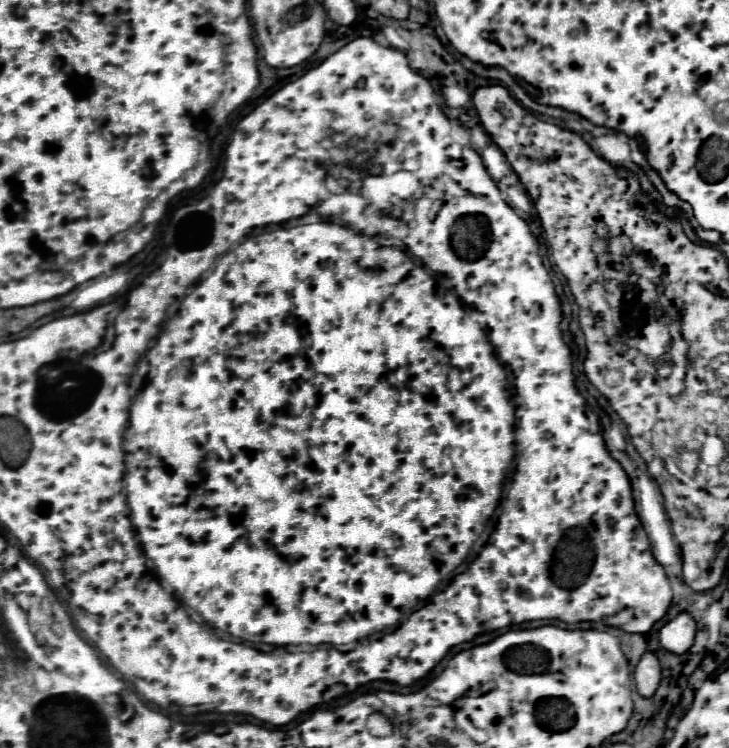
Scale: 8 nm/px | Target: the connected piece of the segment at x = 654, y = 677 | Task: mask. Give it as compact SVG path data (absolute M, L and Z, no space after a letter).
M647 652L639 660L639 664L633 672L633 678L635 678L635 688L641 696L651 698L657 692L657 688L661 684L661 666L653 652Z

